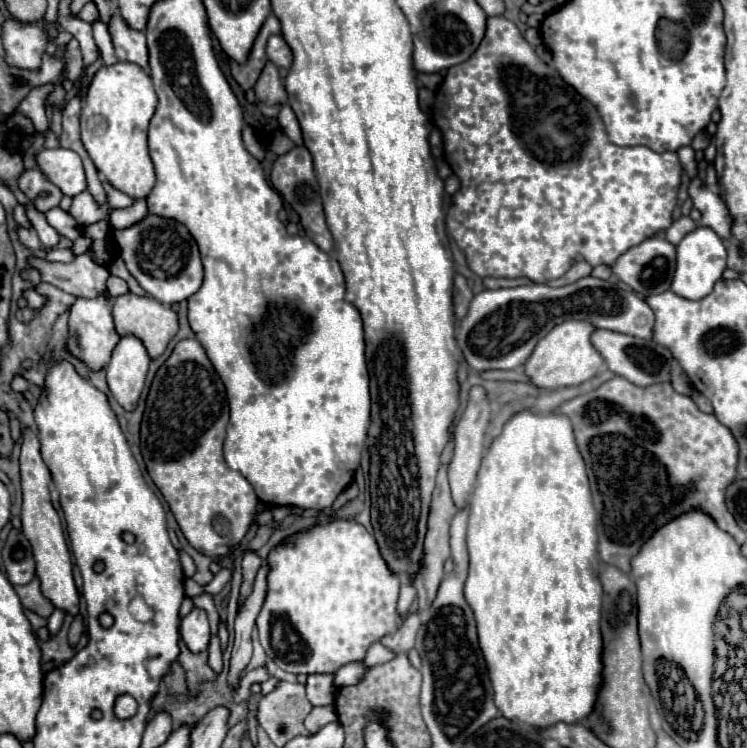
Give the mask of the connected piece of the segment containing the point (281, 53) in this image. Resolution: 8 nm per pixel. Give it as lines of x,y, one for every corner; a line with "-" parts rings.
276,34
276,36
272,36
272,38
268,40
266,52
268,52
268,58
270,58
276,66
280,66
280,68
290,68
294,56
292,56
290,46
286,44
286,40
284,40
280,34

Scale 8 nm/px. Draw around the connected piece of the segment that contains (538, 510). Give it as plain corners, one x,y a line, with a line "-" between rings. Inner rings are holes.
532,410
516,412
502,428
502,432
490,442
482,466
478,470
474,494
470,500
470,518
468,518
468,552
470,552
470,572
464,586
464,594
468,604
474,610
478,624
478,640
488,666
488,674
494,686
494,702
502,716
518,718
524,724
546,728
556,722
580,722
592,712
596,702
598,686
602,682
602,636
600,636
600,610
602,610
602,584
598,578
600,562
598,562
598,534
596,534
596,510
592,504
590,482
584,466
584,458
580,458
580,450
576,446
572,422
564,414
540,414

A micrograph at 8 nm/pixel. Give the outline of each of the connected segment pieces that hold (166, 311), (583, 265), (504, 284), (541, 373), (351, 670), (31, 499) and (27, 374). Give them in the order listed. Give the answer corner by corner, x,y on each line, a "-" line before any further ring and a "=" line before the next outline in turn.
132,292
120,294
114,298
114,324
116,324
116,332
120,336
136,336
144,342
150,358
158,358
168,342
172,340
172,336
178,332
178,316
172,308
162,306
158,300
150,298
150,296
136,296
=
584,260
582,262
576,262
562,278
552,280
550,286
566,286
566,284
572,284
572,282
584,278
584,276
590,276
590,272
592,272
592,266
588,262
584,262
=
484,278
486,288
510,288
510,286
520,286
526,282
524,278
=
568,320
554,326
536,344
532,356
526,362
526,374
532,378
532,384
544,390
554,390
564,386
578,386
586,380
592,380
604,368
604,358
590,342
590,336
594,332
596,332
596,326
584,320
=
350,662
348,666
342,666
338,672
334,674
334,686
340,688
340,686
350,686
350,684
356,684
362,674
364,674
364,666
360,662
=
24,428
22,438
24,438
22,450
20,450
20,476
22,476
22,494
24,494
22,512
20,512
22,532
30,540
32,550
34,550
36,574
38,574
40,584
42,584
42,594
48,600
52,600
52,604
56,608
62,608
62,610
70,612
72,616
76,616
79,613
80,595
77,587
74,586
72,558
70,558
70,552
68,552
68,546
64,540
60,516
50,502
50,486
48,486
50,484
50,472
48,472
48,468
40,456
38,436
30,428
=
27,369
18,372
18,375
22,375
28,381
37,385
40,388
44,387
45,372
42,370

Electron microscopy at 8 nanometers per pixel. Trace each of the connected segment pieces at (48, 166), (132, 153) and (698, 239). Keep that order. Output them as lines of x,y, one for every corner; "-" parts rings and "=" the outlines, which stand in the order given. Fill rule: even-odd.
66,148
42,150
36,158
36,164
38,168
42,168
48,180
54,182
70,198
84,192
88,186
82,160
72,150
66,150
=
116,62
112,66
102,66
92,76
88,96
82,106
82,142
90,158
114,188
134,200
146,198
156,182
146,144
148,122
154,116
156,104
158,98
148,72
140,70
140,66
132,62
=
698,226
694,232
682,238
682,242
676,246
676,252
678,252
678,262
670,290
686,300
700,300
708,296
714,284
720,280
722,272
726,270
726,248
722,244
722,238
712,228

